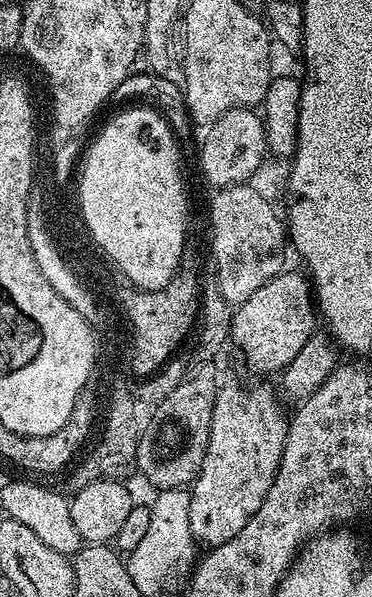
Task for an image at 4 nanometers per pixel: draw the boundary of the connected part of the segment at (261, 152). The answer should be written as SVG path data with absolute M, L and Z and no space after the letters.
M236 107L223 113L204 135L205 140L201 143L201 171L213 189L234 187L236 183L248 184L267 159L265 120L252 107Z

